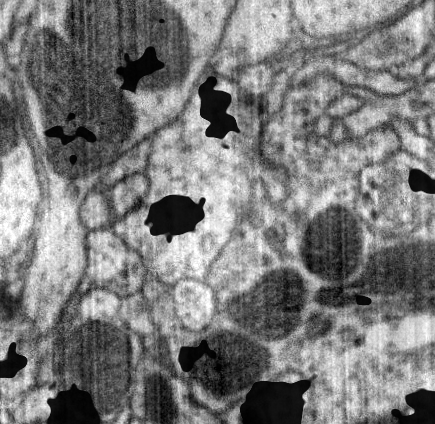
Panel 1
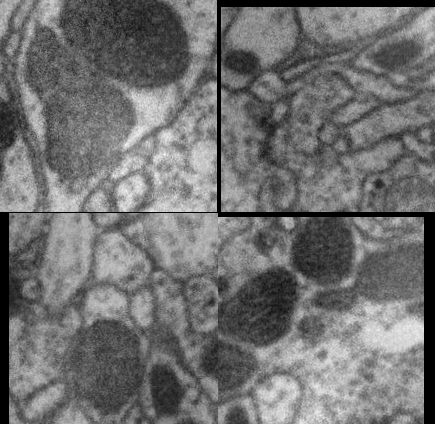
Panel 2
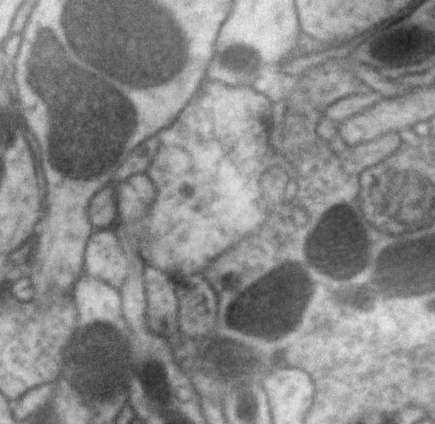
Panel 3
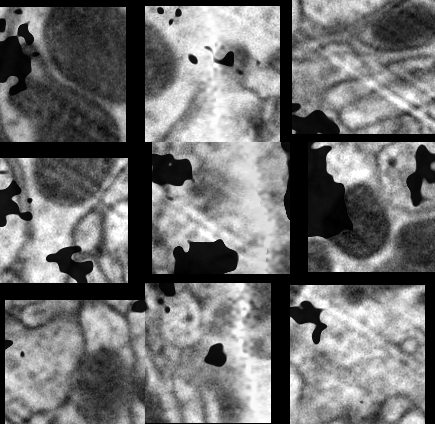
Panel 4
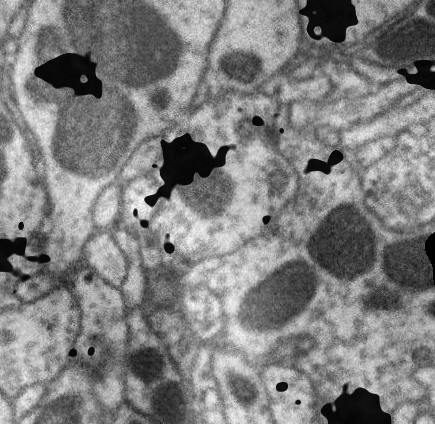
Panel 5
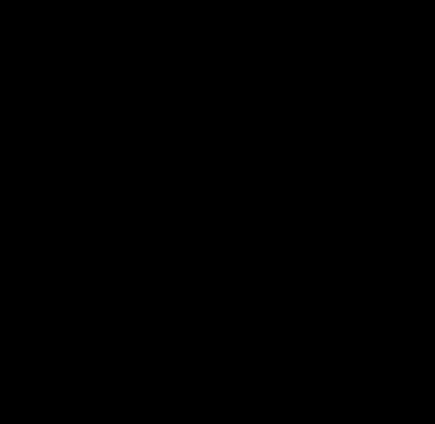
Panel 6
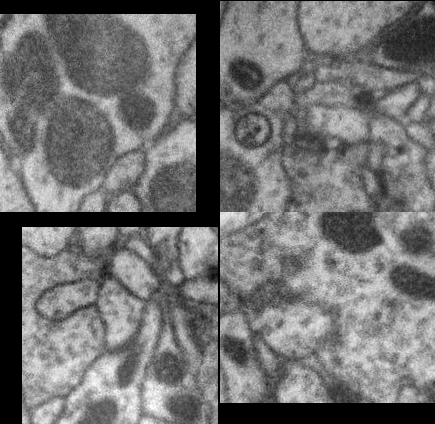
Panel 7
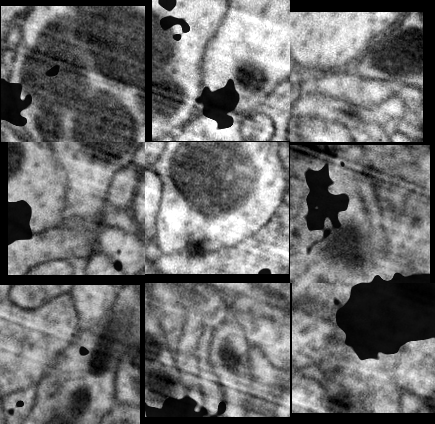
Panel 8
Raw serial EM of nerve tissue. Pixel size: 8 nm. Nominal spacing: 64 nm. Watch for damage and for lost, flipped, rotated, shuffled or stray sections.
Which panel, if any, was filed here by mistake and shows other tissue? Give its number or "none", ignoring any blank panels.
none

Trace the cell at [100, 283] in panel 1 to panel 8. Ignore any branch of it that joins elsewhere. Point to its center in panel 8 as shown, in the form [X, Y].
[133, 257]

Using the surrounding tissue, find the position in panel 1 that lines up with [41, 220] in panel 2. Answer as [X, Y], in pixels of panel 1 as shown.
[32, 220]

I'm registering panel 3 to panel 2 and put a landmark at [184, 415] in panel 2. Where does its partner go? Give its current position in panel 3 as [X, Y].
[175, 415]

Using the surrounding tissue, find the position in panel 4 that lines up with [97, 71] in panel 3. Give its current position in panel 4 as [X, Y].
[79, 86]

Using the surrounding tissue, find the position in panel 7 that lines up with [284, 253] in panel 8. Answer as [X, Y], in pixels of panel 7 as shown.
[288, 241]

